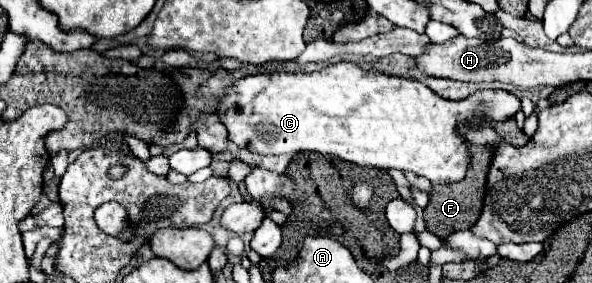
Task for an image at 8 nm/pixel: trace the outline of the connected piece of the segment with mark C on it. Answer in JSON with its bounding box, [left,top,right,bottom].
[220,61,520,185]

